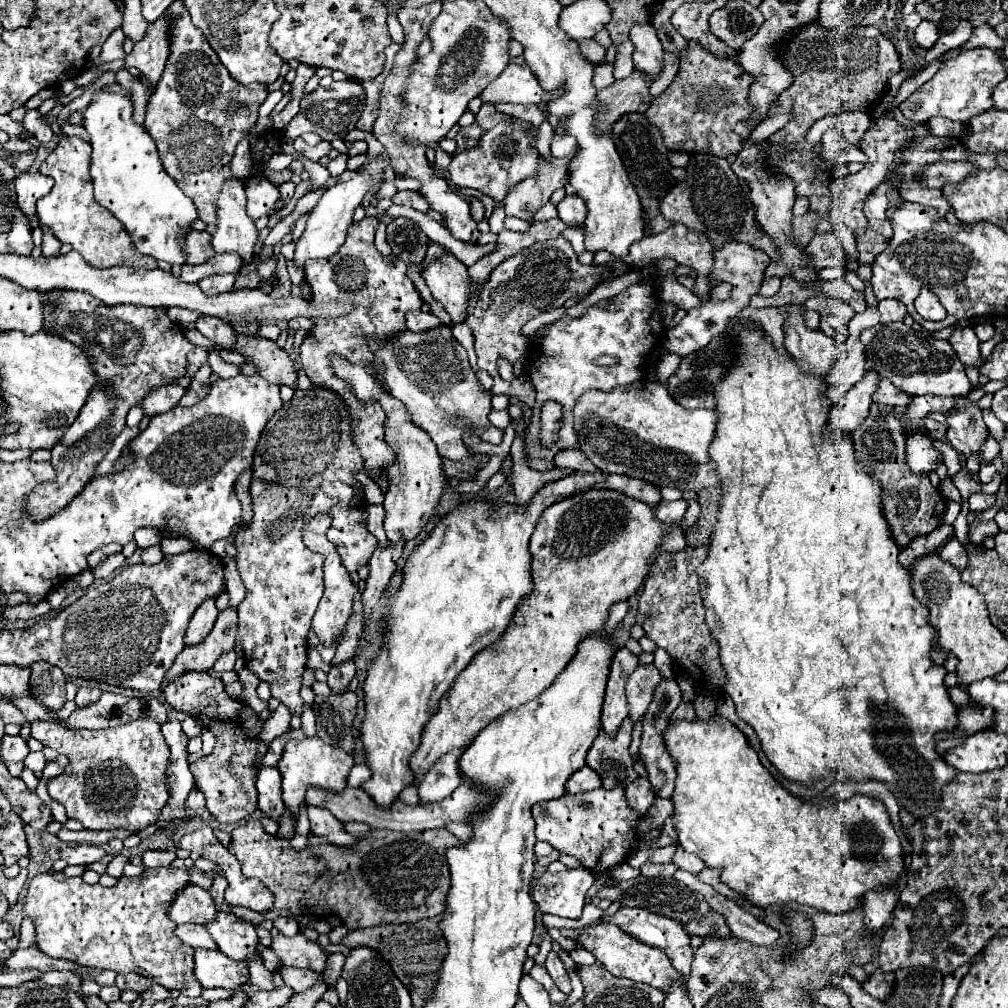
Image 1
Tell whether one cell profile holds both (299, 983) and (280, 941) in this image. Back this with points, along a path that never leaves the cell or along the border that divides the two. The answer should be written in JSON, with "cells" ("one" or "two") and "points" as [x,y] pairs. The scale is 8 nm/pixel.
{"cells":"two","points":[[282,966],[307,968],[312,969],[317,973],[323,974]]}

